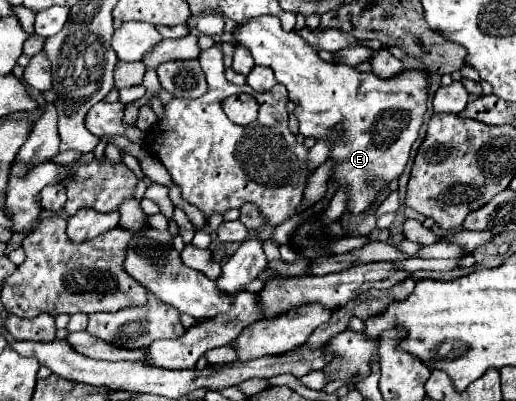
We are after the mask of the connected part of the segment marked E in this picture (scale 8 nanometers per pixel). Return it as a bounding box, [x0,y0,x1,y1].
[234,17,430,215]

